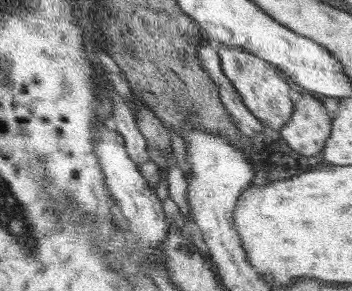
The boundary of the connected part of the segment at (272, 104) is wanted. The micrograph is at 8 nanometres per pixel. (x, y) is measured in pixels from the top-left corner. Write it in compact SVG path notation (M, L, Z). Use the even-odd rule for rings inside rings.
M225 45L216 46L220 57L225 77L231 81L232 86L239 92L245 107L263 124L271 129L281 129L290 119L294 112L294 103L289 98L289 84L287 77L273 65L256 55L241 49Z

